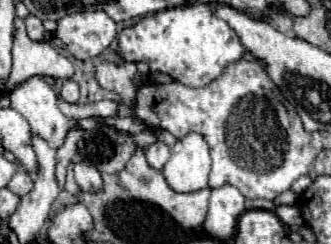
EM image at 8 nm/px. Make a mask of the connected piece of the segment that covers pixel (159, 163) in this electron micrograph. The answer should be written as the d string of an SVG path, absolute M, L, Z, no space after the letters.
M156 142L152 144L148 150L146 150L146 160L148 160L148 166L156 168L156 170L162 170L162 166L166 164L166 158L170 156L170 150L164 142Z

